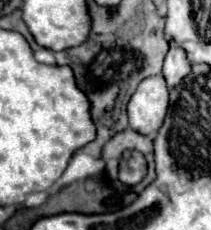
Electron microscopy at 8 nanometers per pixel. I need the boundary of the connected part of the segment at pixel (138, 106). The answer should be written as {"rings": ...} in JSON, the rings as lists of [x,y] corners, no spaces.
{"rings":[[[164,75],[144,79],[128,101],[130,127],[142,135],[154,135],[168,113],[168,85]]]}

